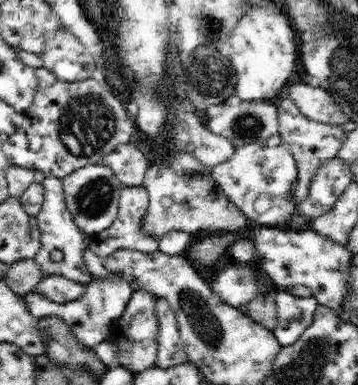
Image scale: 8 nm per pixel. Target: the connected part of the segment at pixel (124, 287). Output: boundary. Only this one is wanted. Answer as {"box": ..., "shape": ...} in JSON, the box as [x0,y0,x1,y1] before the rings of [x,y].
{"box":[23,273,135,349],"shape":[[[109,273],[107,278],[94,278],[88,283],[86,293],[79,299],[69,301],[69,303],[53,303],[36,291],[25,295],[23,299],[28,311],[36,320],[44,316],[61,318],[72,330],[80,345],[93,349],[98,343],[109,339],[114,323],[121,313],[127,309],[133,293],[135,290],[131,288],[130,283],[124,280],[123,276],[115,276],[115,274]]]}

